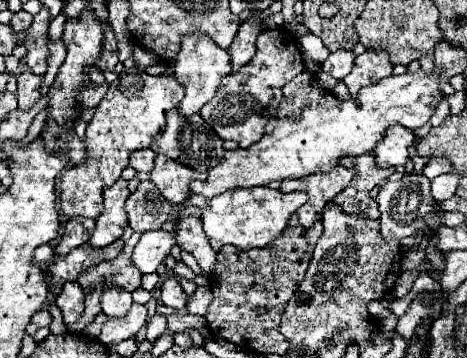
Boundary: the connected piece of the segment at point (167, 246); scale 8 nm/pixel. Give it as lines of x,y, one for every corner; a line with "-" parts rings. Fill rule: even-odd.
148,231
140,237
136,247
132,251
132,263
142,274
152,274
158,269
158,265
164,261
164,257
170,253
170,249
176,245
176,233
174,231

